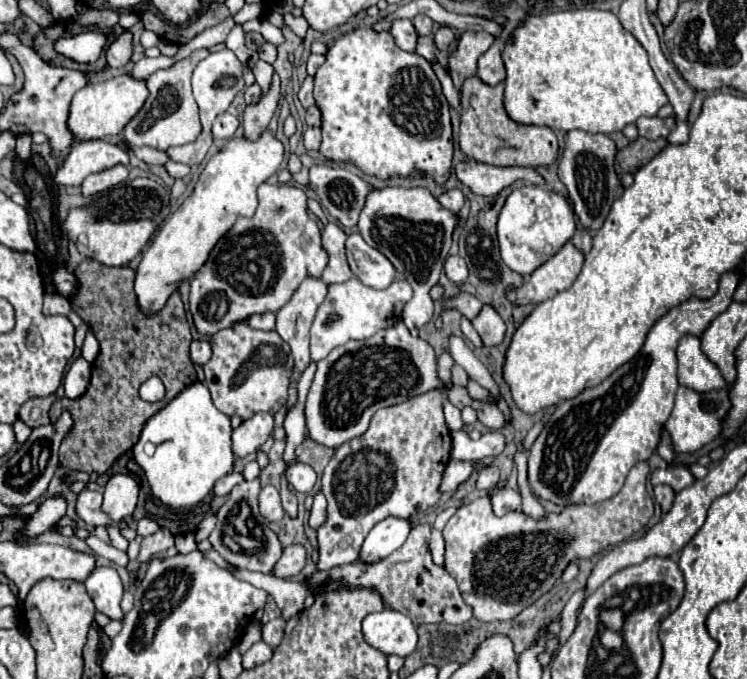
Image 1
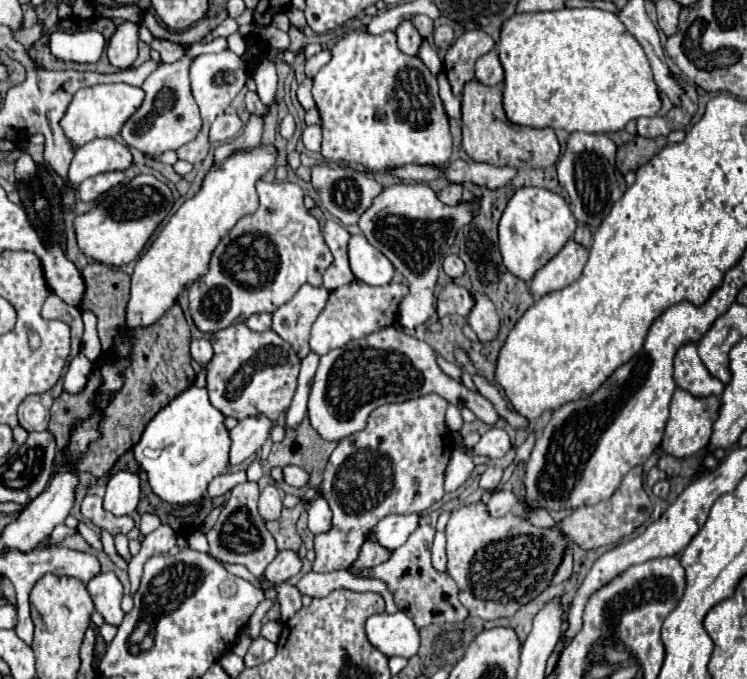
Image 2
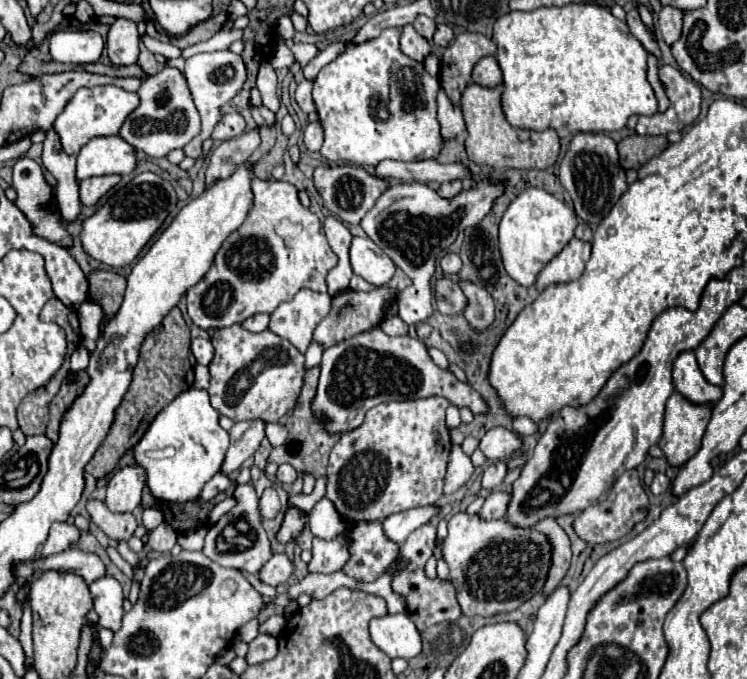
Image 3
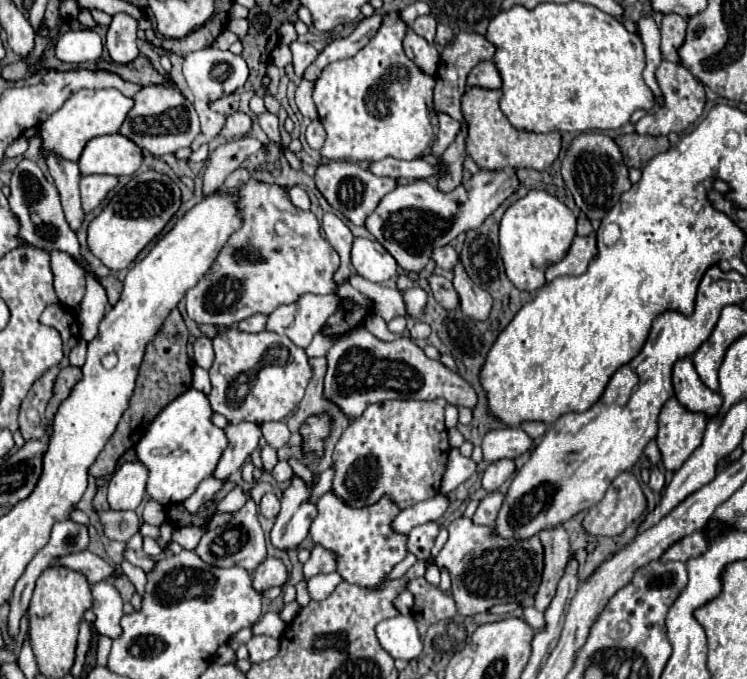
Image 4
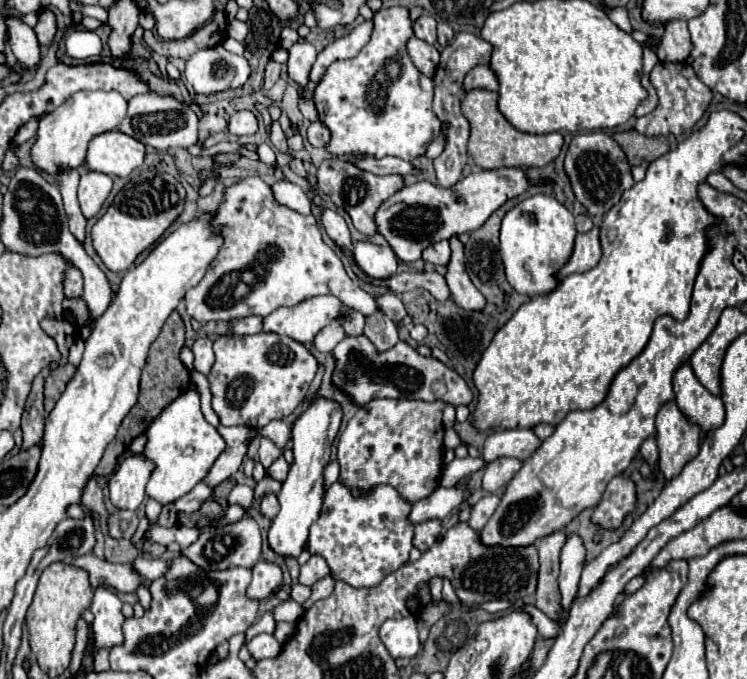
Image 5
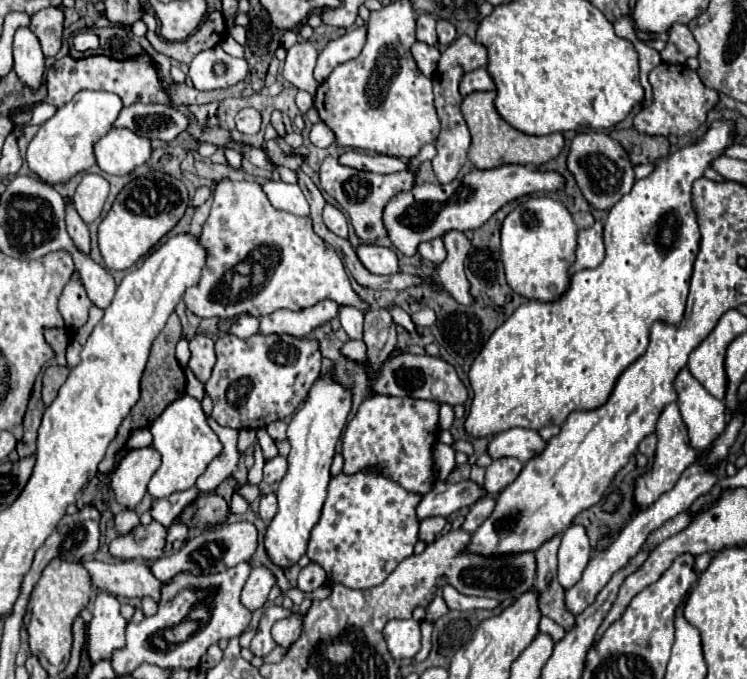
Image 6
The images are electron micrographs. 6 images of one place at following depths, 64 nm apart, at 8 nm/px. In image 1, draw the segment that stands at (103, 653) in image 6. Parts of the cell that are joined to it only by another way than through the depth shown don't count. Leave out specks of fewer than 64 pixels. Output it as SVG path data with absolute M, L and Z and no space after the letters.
M96 568L84 582L90 598L96 604L96 610L106 614L110 620L122 620L124 612L120 610L122 600L122 582L114 568Z

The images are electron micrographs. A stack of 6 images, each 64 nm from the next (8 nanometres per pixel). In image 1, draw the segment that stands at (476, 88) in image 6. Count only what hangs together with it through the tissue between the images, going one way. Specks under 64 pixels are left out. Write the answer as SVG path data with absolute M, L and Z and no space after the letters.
M496 40L488 52L484 52L478 58L478 78L490 86L498 84L504 80L504 62L500 56L500 48L504 46L502 40Z

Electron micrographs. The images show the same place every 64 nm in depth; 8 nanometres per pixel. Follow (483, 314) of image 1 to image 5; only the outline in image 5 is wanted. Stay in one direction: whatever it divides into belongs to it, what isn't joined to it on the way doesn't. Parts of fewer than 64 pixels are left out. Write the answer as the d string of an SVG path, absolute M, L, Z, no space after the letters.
M452 236L450 240L452 258L446 266L446 284L450 288L450 298L464 310L482 310L486 300L484 296L474 288L470 282L466 268L464 268L464 244L458 240L458 236Z

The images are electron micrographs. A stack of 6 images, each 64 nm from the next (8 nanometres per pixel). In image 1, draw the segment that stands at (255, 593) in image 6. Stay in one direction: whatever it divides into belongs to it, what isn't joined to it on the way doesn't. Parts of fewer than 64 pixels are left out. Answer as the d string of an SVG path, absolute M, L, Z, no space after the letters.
M288 546L282 552L282 558L276 562L272 574L276 578L292 578L300 574L306 564L306 550L302 546Z

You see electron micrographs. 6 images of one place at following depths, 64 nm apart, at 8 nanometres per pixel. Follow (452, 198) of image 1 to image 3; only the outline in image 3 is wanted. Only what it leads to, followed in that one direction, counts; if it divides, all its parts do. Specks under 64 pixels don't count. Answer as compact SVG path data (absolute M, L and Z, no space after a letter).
M456 180L456 182L444 182L444 184L440 184L438 194L444 196L444 198L452 198L452 196L456 196L460 190L462 190L462 180Z

